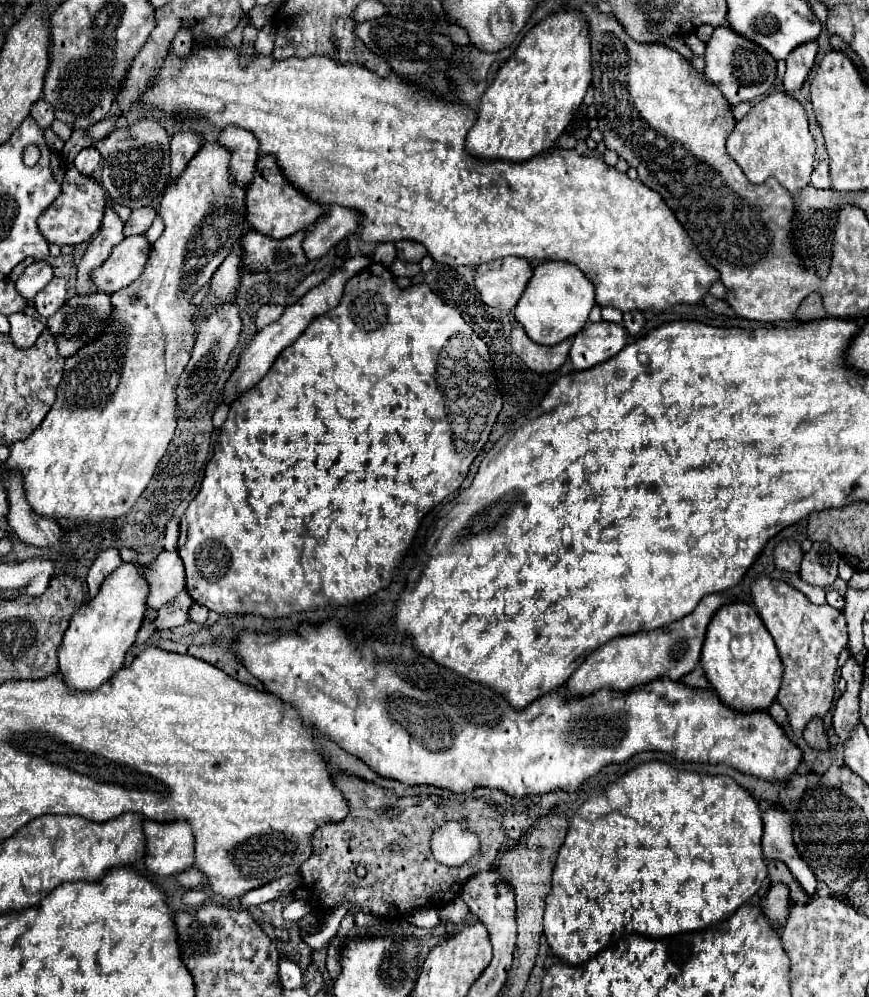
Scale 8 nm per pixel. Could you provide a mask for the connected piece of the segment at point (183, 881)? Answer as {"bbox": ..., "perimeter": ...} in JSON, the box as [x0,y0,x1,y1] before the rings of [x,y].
{"bbox":[178,867,206,889],"perimeter":[[[190,867],[186,873],[180,873],[180,875],[178,875],[178,883],[180,883],[182,887],[188,887],[188,889],[194,889],[194,887],[202,885],[204,881],[206,881],[206,879],[204,879],[202,871],[196,869],[196,867]]]}

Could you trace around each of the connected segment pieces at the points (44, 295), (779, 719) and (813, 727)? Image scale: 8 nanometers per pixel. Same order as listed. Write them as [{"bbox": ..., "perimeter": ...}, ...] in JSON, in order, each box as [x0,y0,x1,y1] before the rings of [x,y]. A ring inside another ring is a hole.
[{"bbox":[34,277,66,317],"perimeter":[[[54,277],[36,297],[34,305],[42,317],[54,315],[66,301],[66,283],[62,277]]]},{"bbox":[768,701,788,727],"perimeter":[[[774,701],[774,703],[772,703],[772,707],[768,709],[768,713],[770,713],[770,717],[772,717],[780,727],[784,727],[784,725],[786,725],[788,715],[786,715],[786,711],[778,705],[778,701]]]},{"bbox":[804,721,830,751],"perimeter":[[[812,721],[812,723],[806,727],[806,731],[804,731],[804,739],[806,739],[806,743],[808,743],[812,749],[818,749],[818,751],[828,751],[828,749],[830,749],[822,721]]]}]

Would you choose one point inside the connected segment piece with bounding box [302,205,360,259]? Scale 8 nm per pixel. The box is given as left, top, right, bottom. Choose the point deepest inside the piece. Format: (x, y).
(334, 224)

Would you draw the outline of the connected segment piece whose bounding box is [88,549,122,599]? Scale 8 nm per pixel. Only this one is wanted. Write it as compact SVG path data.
M106 549L98 555L98 559L94 561L94 565L88 571L88 591L90 591L90 599L98 593L102 581L114 571L114 567L118 567L122 563L122 559L118 557L116 549Z

